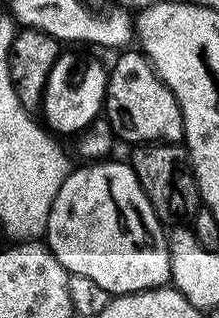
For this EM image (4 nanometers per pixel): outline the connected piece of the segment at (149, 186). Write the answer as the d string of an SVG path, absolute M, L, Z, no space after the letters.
M147 142L134 145L130 150L133 151L127 155L127 161L133 167L147 200L151 200L151 208L155 208L162 223L192 223L197 211L202 209L203 203L193 175L193 166L189 162L189 151L184 145L172 142Z

